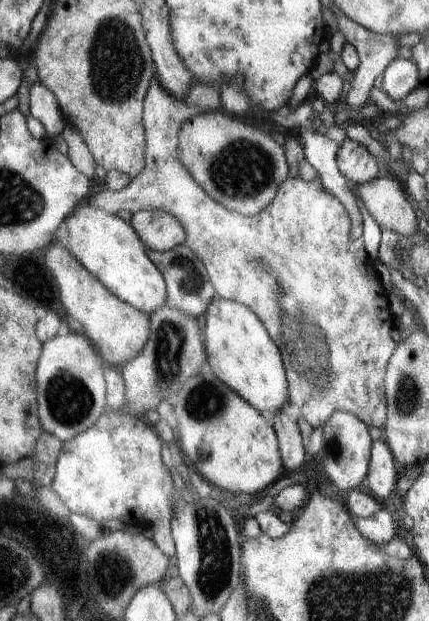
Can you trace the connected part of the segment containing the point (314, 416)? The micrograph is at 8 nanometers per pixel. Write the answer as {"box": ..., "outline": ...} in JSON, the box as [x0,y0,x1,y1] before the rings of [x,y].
{"box":[87,74,397,431],"outline":[[[156,74],[145,102],[145,125],[148,141],[146,170],[140,176],[134,177],[128,188],[118,192],[106,188],[100,194],[92,197],[87,203],[102,207],[105,211],[115,215],[118,212],[122,212],[122,210],[135,213],[145,210],[164,209],[169,213],[174,213],[185,224],[188,232],[186,244],[205,262],[210,278],[213,281],[213,286],[217,289],[218,296],[224,298],[224,300],[236,300],[248,306],[253,312],[256,312],[258,317],[264,322],[264,325],[269,329],[270,335],[277,341],[278,349],[284,360],[285,373],[289,380],[289,401],[298,406],[302,416],[312,425],[312,428],[324,427],[334,414],[346,411],[356,416],[368,428],[374,427],[383,431],[387,419],[384,378],[386,366],[388,366],[388,362],[390,362],[390,358],[392,358],[392,354],[394,354],[397,348],[394,340],[392,340],[392,336],[390,336],[391,330],[396,327],[396,319],[390,307],[387,290],[382,286],[379,274],[376,268],[374,268],[373,260],[365,250],[362,238],[352,240],[352,222],[348,212],[346,212],[345,207],[336,197],[330,195],[322,188],[320,182],[305,182],[300,177],[294,179],[291,176],[278,188],[278,196],[274,198],[274,203],[270,204],[270,207],[266,208],[265,212],[260,212],[259,216],[243,216],[241,213],[225,208],[220,202],[210,197],[210,194],[194,178],[190,169],[186,168],[186,165],[181,161],[181,132],[183,124],[193,116],[210,112],[214,112],[214,110],[199,106],[192,107],[186,101],[182,102],[182,100],[175,97],[173,93],[170,93],[161,84]]]}

